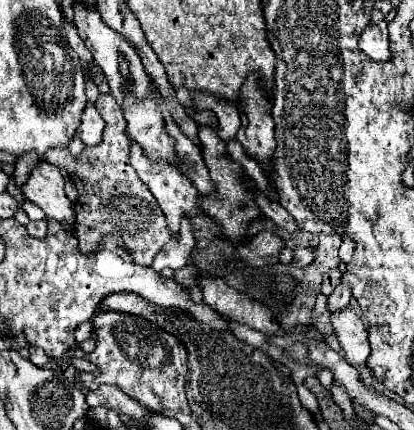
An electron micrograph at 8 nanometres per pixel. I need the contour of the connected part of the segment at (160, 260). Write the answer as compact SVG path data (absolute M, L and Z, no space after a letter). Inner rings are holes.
M182 219L182 231L180 231L180 239L170 239L162 251L158 251L158 255L154 257L154 263L150 265L154 271L162 271L164 267L170 269L180 269L188 263L188 257L192 255L194 249L194 235L190 229L190 221Z

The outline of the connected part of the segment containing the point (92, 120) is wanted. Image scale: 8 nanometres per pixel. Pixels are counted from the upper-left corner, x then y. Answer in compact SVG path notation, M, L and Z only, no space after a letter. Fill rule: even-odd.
M88 105L86 111L82 113L82 125L76 131L76 137L82 139L86 147L96 147L102 141L102 131L104 131L104 119L98 115L94 105Z

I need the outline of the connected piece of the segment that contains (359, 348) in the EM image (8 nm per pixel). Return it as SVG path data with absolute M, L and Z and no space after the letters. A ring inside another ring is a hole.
M346 307L344 311L334 313L332 321L346 361L356 367L366 367L366 359L370 357L370 343L362 319L350 307Z

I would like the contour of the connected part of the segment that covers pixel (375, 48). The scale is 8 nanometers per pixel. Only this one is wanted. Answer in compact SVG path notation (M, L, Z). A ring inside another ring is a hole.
M382 21L378 25L368 25L358 41L360 49L374 61L386 61L390 59L390 47L388 47L388 23Z

